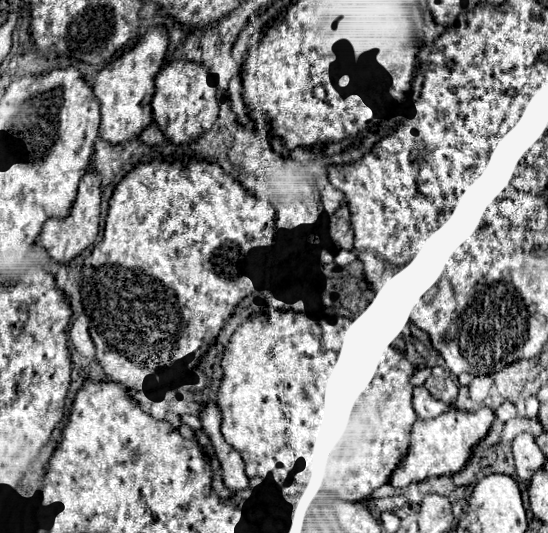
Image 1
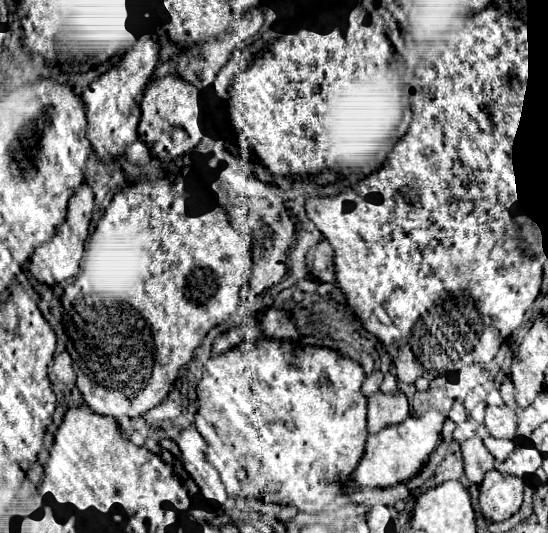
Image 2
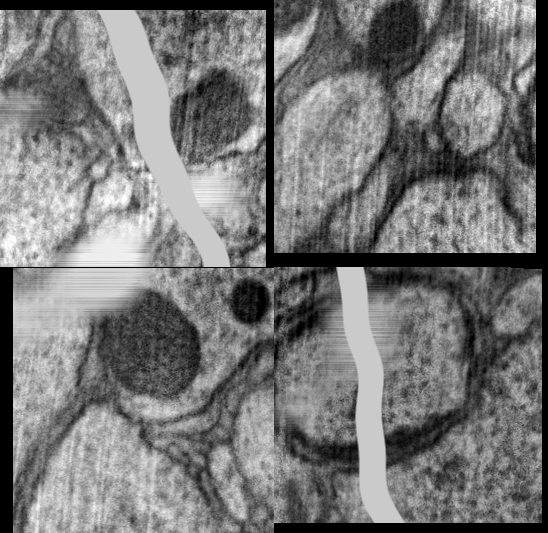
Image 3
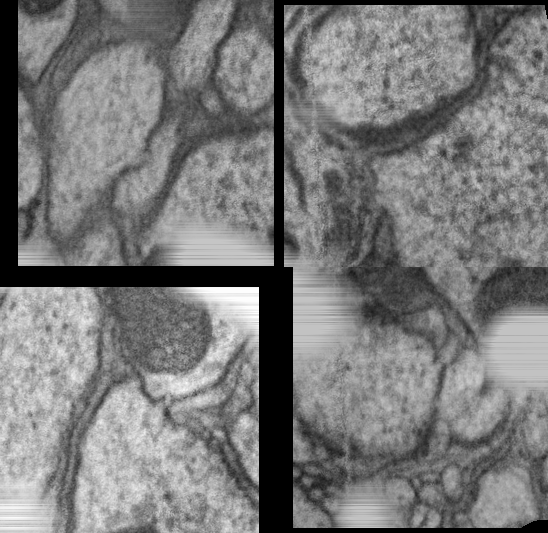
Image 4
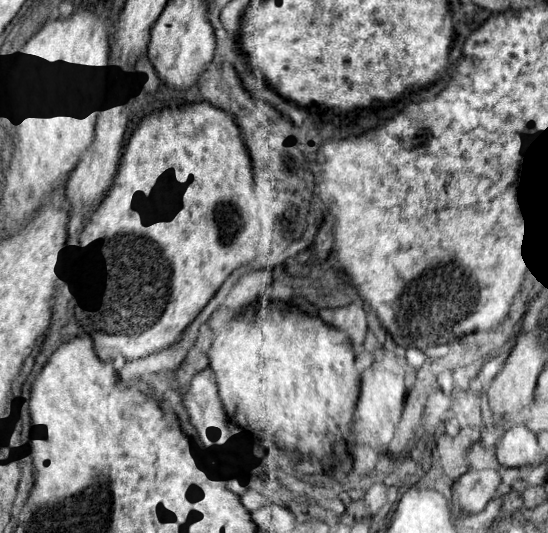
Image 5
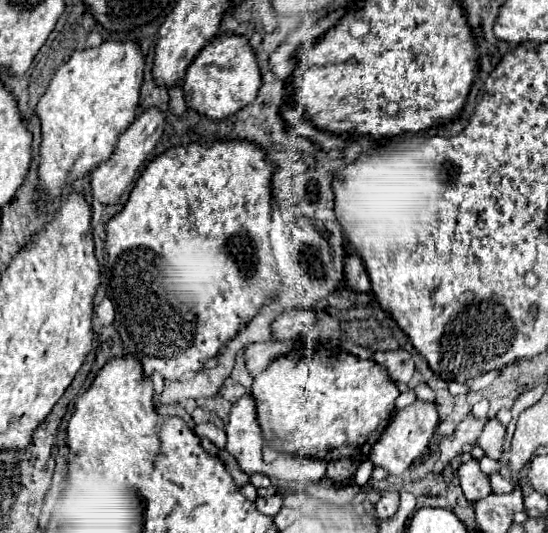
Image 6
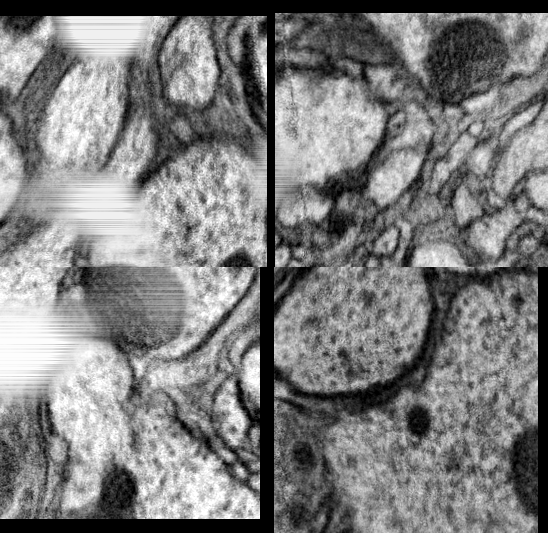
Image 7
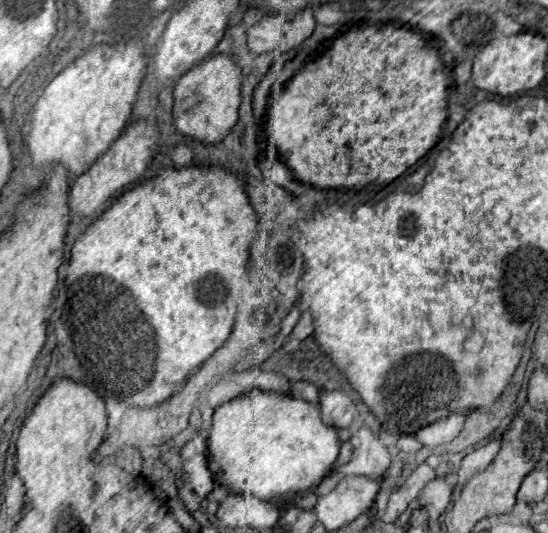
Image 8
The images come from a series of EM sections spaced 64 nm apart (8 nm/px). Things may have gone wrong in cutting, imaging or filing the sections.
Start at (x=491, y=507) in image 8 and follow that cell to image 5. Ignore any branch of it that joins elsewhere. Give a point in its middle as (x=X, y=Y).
(x=541, y=337)

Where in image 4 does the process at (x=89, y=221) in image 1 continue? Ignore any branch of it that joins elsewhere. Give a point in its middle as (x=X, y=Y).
(x=135, y=191)

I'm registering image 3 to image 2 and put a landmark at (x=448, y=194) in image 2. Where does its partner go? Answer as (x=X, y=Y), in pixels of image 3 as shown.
(x=489, y=478)

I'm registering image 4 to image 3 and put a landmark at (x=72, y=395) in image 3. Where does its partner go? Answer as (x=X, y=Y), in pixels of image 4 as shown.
(x=95, y=379)

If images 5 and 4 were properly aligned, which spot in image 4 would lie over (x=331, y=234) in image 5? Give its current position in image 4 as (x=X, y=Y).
(x=386, y=246)

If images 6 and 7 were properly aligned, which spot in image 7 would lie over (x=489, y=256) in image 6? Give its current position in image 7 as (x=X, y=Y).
(x=463, y=502)

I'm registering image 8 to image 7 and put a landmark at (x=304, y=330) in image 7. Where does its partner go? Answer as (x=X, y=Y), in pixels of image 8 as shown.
(x=311, y=113)

